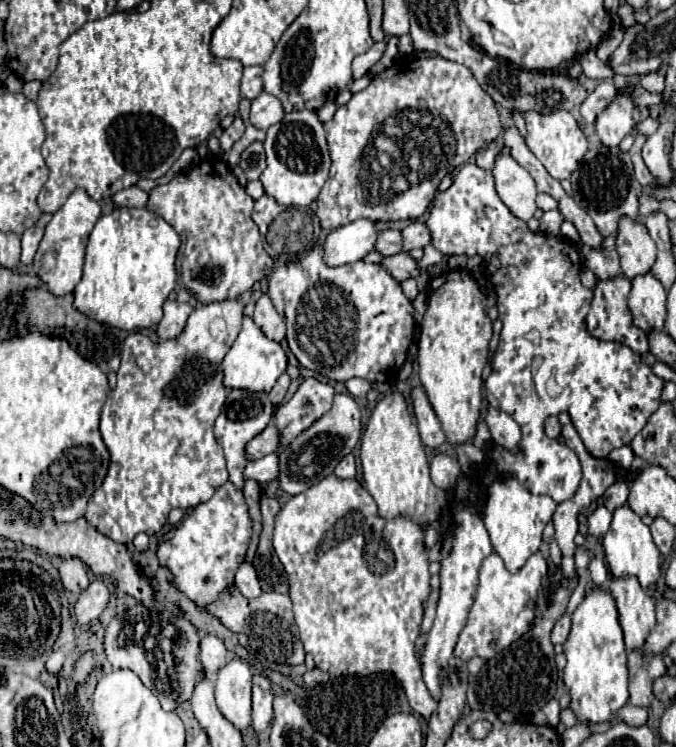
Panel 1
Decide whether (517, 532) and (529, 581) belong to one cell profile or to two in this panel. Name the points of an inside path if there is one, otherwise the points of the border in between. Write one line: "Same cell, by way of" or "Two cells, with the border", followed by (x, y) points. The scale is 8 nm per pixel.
Two cells, with the border (494, 551), (501, 556), (507, 570), (515, 573), (525, 565), (525, 562), (537, 550), (543, 549)

